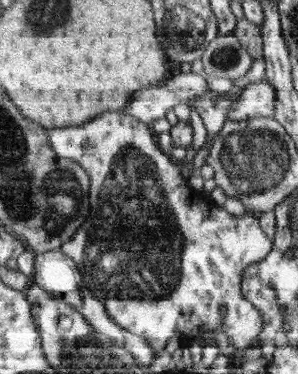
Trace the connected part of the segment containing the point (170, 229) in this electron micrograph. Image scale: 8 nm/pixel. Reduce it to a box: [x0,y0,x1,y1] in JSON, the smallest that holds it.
[49,111,274,352]

